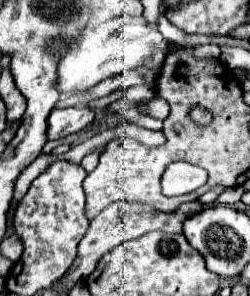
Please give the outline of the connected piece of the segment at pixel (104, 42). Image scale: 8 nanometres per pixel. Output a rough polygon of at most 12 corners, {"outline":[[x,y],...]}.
{"outline":[[144,17],[84,31],[56,89],[86,91],[170,49]]}

